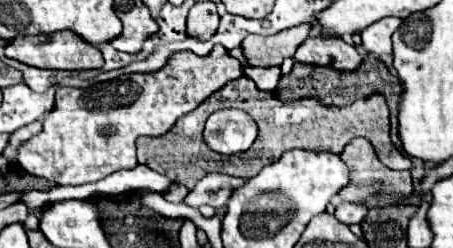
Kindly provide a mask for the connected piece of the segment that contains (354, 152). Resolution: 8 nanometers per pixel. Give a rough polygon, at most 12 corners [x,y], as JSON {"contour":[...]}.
{"contour":[[367,139],[339,155],[351,181],[337,195],[363,203],[373,193],[409,195],[409,171],[385,167]]}

